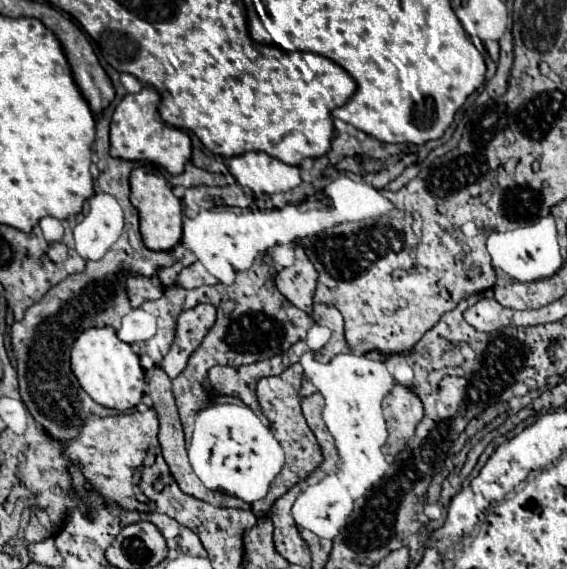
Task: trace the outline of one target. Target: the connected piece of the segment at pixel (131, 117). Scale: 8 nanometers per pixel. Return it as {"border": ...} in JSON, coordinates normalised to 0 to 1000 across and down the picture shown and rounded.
{"border":[[[252,151],[249,162],[224,165],[213,176],[213,183],[203,190],[203,200],[196,207],[192,271],[203,278],[220,278],[220,281],[263,281],[287,292],[305,309],[312,309],[323,302],[326,288],[337,281],[337,243],[323,228],[298,221],[287,211],[277,211],[282,169],[284,165],[273,155]]]}

